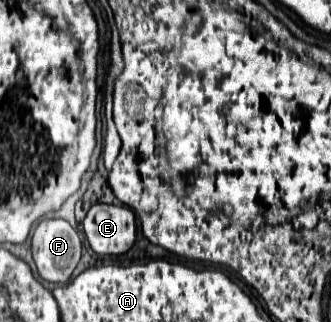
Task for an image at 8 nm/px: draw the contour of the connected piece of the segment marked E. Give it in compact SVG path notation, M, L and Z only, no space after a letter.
M94 204L82 226L90 248L100 256L124 254L136 240L136 216L128 206Z

